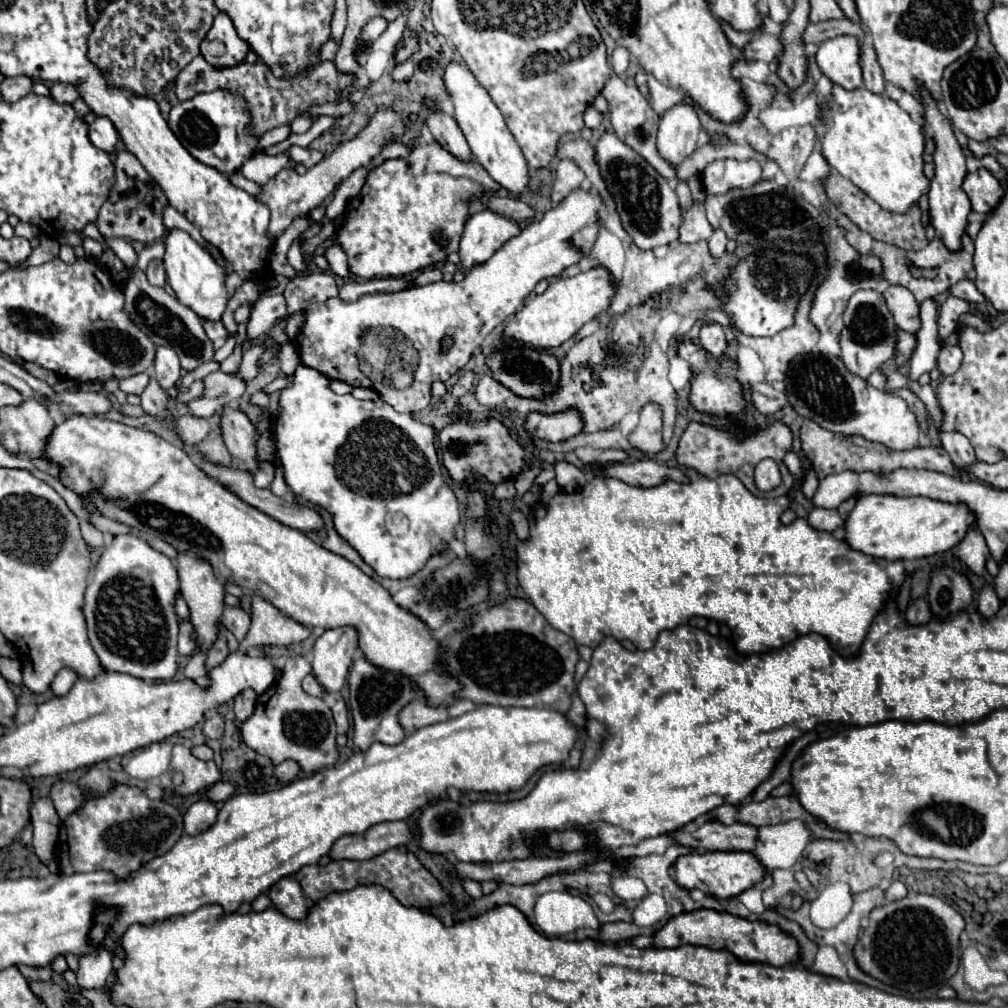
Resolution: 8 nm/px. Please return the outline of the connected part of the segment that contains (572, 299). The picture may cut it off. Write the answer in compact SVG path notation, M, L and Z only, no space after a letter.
M593 267L585 273L579 273L571 279L559 279L549 285L545 293L533 295L513 317L507 319L503 329L503 339L523 341L535 349L553 349L571 339L585 323L593 321L601 311L609 307L609 301L615 293L617 279L611 281L611 275L603 267Z

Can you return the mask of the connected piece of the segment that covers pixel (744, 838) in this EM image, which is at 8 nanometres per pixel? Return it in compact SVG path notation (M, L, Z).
M707 821L695 831L673 831L673 837L679 845L697 849L705 847L709 851L751 851L753 839L757 839L757 829L745 823L723 825L719 821Z

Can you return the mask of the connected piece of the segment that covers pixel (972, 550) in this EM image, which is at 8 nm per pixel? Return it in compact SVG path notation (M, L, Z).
M973 529L967 537L957 545L957 557L975 573L985 573L985 559L989 557L989 549L985 545L983 535Z

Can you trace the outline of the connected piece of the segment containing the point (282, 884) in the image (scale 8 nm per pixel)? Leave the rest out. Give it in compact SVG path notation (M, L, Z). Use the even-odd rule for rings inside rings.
M283 877L269 889L267 895L273 905L289 919L303 919L307 915L307 901L295 877Z

